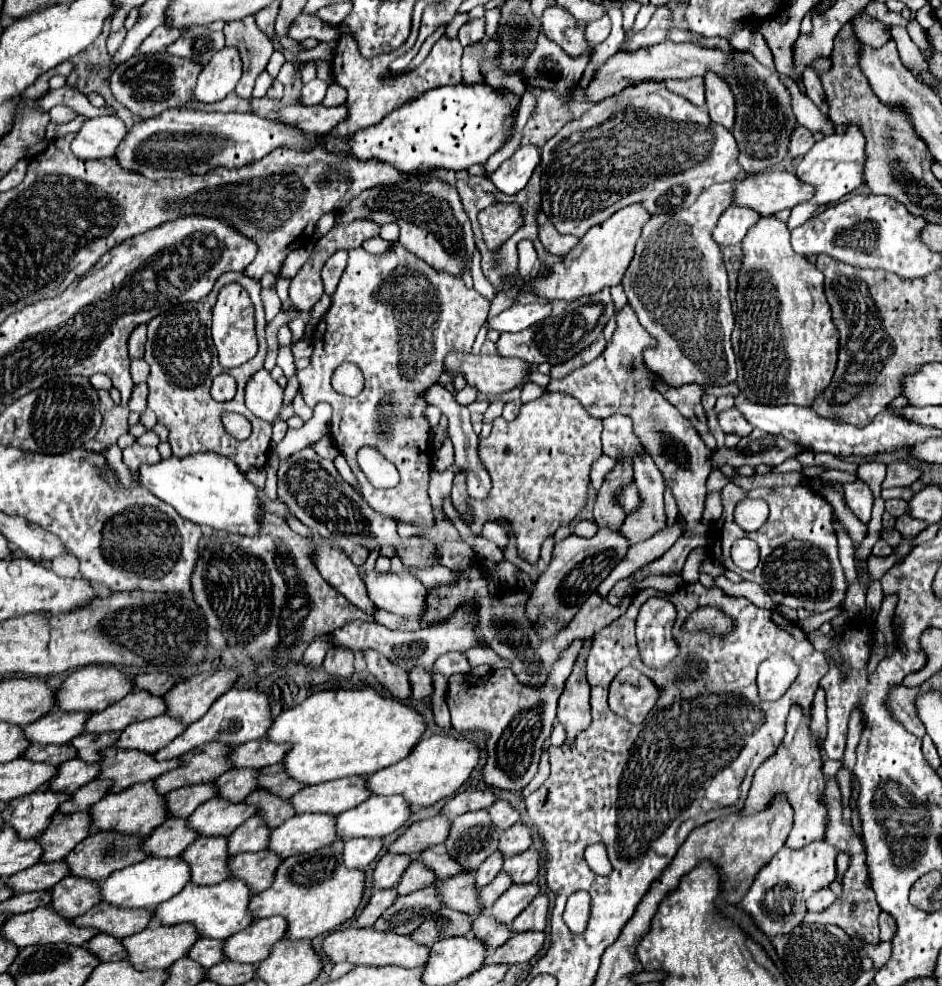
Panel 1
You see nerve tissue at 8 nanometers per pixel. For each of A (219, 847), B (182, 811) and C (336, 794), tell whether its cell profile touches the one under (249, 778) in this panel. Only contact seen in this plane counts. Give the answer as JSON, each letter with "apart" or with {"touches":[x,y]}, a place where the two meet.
{"A":"apart","B":{"touches":[217,788]},"C":"apart"}

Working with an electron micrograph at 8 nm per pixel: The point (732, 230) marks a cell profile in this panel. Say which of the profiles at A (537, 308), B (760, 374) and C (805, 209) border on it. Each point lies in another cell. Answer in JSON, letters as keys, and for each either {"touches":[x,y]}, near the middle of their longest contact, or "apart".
{"A":"apart","B":{"touches":[749,229]},"C":"apart"}

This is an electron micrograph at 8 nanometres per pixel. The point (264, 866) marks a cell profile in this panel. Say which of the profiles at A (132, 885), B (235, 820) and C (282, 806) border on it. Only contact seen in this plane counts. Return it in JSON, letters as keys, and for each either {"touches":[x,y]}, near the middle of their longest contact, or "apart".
{"A":"apart","B":"apart","C":"apart"}

